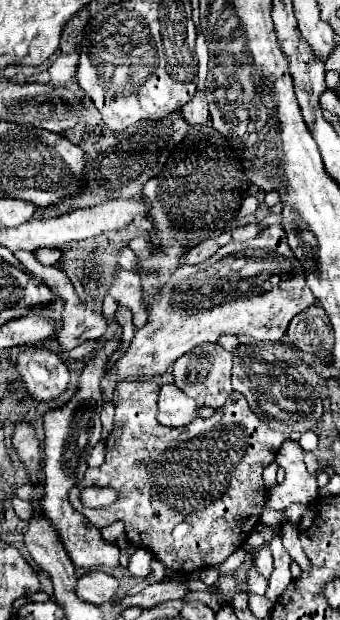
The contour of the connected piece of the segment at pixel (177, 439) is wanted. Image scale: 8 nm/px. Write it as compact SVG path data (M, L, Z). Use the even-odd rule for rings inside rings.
M124 380L116 386L112 398L116 404L116 416L114 428L106 438L106 462L100 468L88 468L82 482L70 490L68 498L70 504L96 528L104 528L118 520L124 522L130 544L150 550L150 554L166 568L182 576L190 576L192 572L224 564L258 526L262 508L268 500L268 488L264 486L262 472L276 458L280 444L288 436L280 436L270 430L268 424L262 424L262 420L250 412L250 406L240 392L234 392L210 422L202 422L202 428L168 428L156 420L158 394L160 384L154 380ZM86 486L110 486L118 492L118 500L110 506L86 508L78 498L80 490ZM184 520L192 524L192 530L182 538L182 542L176 542L172 538L172 528Z

